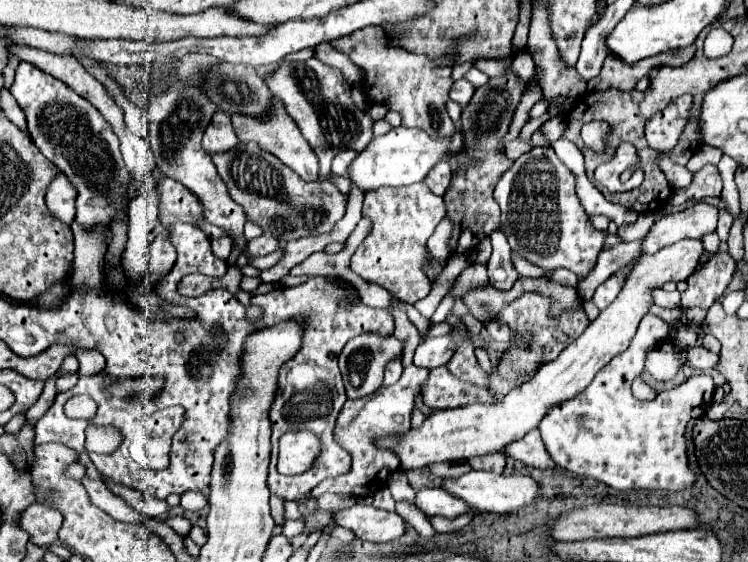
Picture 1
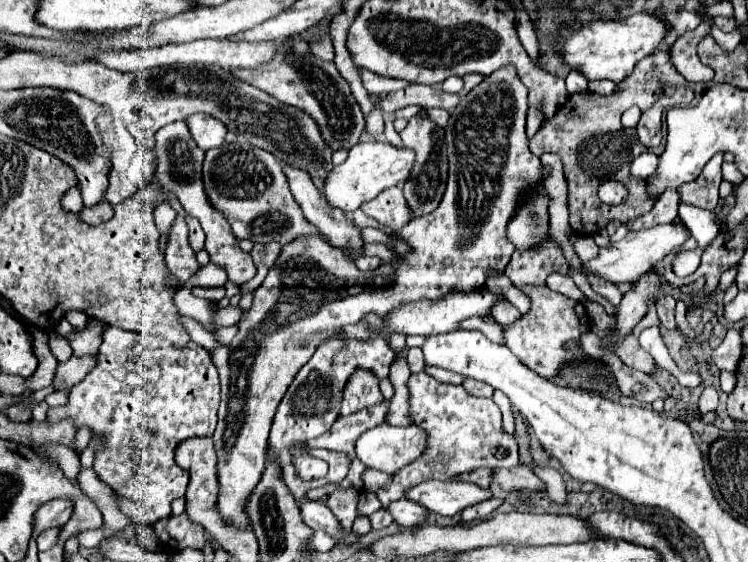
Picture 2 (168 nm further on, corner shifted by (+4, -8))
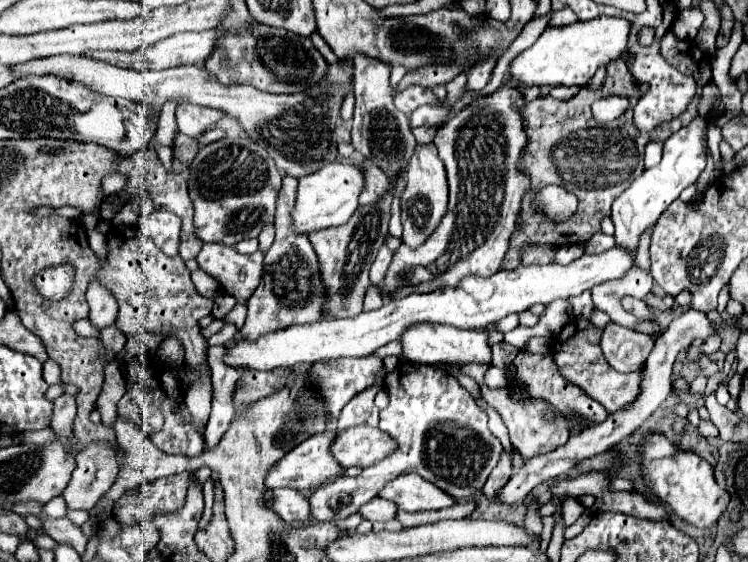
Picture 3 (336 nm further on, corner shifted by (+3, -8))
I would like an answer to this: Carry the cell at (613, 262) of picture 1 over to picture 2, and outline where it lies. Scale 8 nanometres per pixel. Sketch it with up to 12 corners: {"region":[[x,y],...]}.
{"region":[[580,237],[574,251],[582,263],[594,259],[598,245],[592,237]]}

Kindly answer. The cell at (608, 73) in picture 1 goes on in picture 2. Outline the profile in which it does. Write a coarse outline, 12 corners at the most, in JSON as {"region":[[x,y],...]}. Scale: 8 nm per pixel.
{"region":[[702,21],[672,45],[674,67],[690,81],[710,81],[714,71],[696,55],[696,43],[712,33]]}

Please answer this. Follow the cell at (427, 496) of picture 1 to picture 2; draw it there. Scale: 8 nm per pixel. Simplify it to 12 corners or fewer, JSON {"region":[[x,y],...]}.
{"region":[[410,499],[392,501],[386,511],[400,527],[426,519],[428,511]]}

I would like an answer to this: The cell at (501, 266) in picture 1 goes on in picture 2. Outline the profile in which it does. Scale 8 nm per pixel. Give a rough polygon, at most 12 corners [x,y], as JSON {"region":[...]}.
{"region":[[508,301],[492,311],[502,325],[520,319],[520,311]]}

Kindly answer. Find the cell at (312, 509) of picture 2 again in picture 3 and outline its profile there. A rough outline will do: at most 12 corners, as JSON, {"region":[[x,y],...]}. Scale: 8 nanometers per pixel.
{"region":[[271,489],[271,509],[287,523],[311,519],[309,499]]}

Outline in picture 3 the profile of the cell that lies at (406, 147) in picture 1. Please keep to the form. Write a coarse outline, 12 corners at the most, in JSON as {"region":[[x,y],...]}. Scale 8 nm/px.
{"region":[[327,163],[299,179],[299,233],[343,225],[365,175]]}

